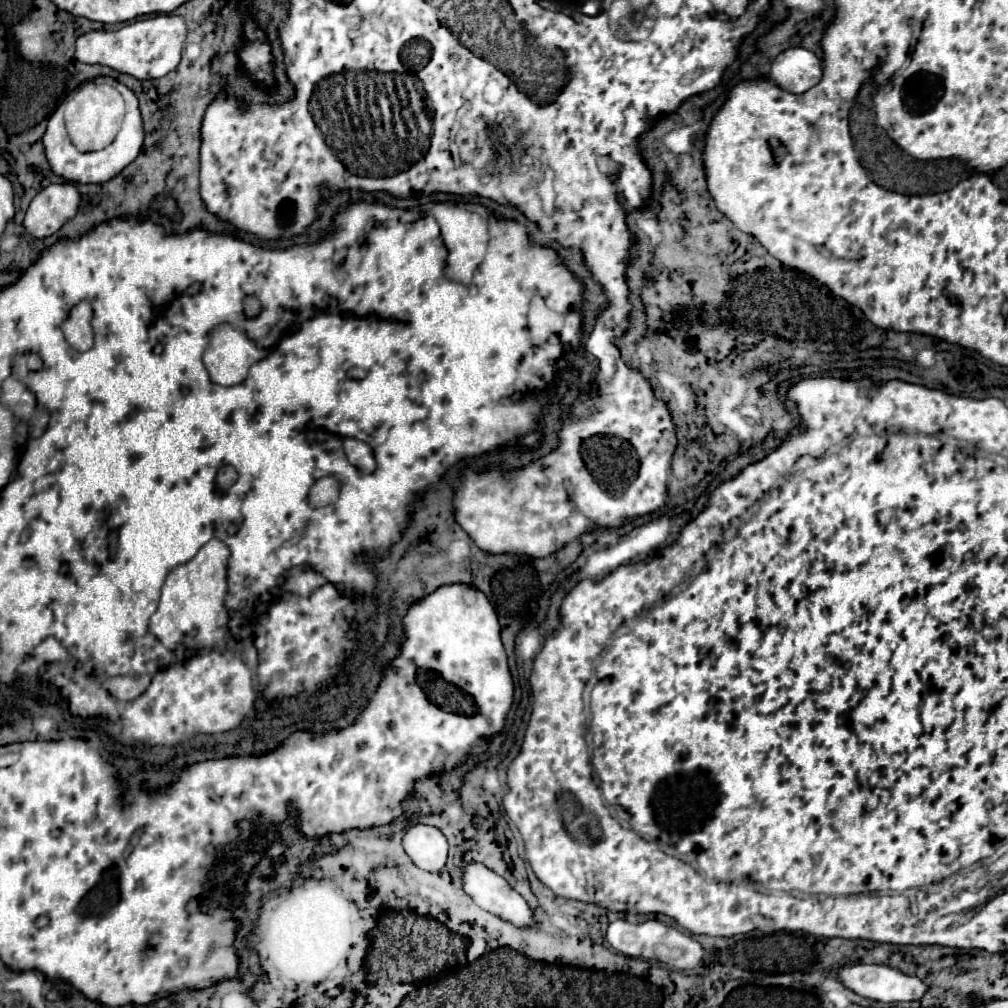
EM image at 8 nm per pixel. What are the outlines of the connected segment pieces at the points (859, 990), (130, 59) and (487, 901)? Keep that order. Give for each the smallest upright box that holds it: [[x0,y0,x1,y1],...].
[[836,964,930,1002],[76,14,188,80],[462,862,532,926]]

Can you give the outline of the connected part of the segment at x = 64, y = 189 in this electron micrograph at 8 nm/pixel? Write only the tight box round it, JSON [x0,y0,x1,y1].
[24,184,80,238]

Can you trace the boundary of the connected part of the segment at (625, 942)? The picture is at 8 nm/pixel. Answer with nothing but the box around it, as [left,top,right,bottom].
[606,918,704,970]

